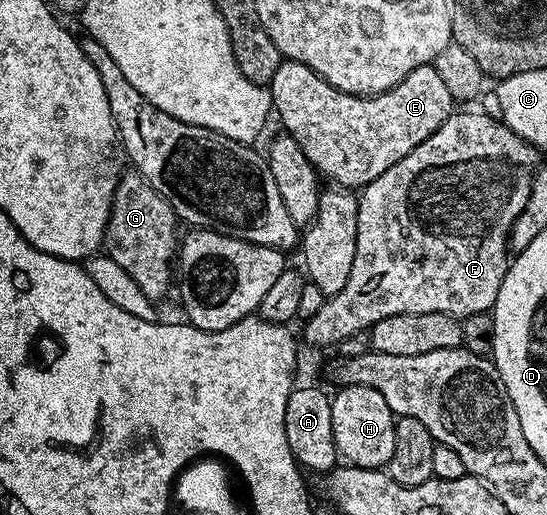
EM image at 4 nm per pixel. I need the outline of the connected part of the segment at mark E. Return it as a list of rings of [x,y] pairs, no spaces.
[[[288,59],[280,62],[277,73],[273,73],[269,84],[271,106],[274,114],[279,114],[283,122],[282,130],[291,135],[301,149],[305,149],[305,157],[319,172],[328,184],[339,189],[362,189],[368,187],[385,169],[397,165],[401,157],[405,157],[421,141],[434,133],[437,128],[453,114],[453,100],[445,81],[441,81],[441,73],[437,73],[434,65],[418,67],[409,73],[405,81],[401,81],[393,89],[382,91],[379,95],[350,95],[329,85],[309,65],[301,65]]]

